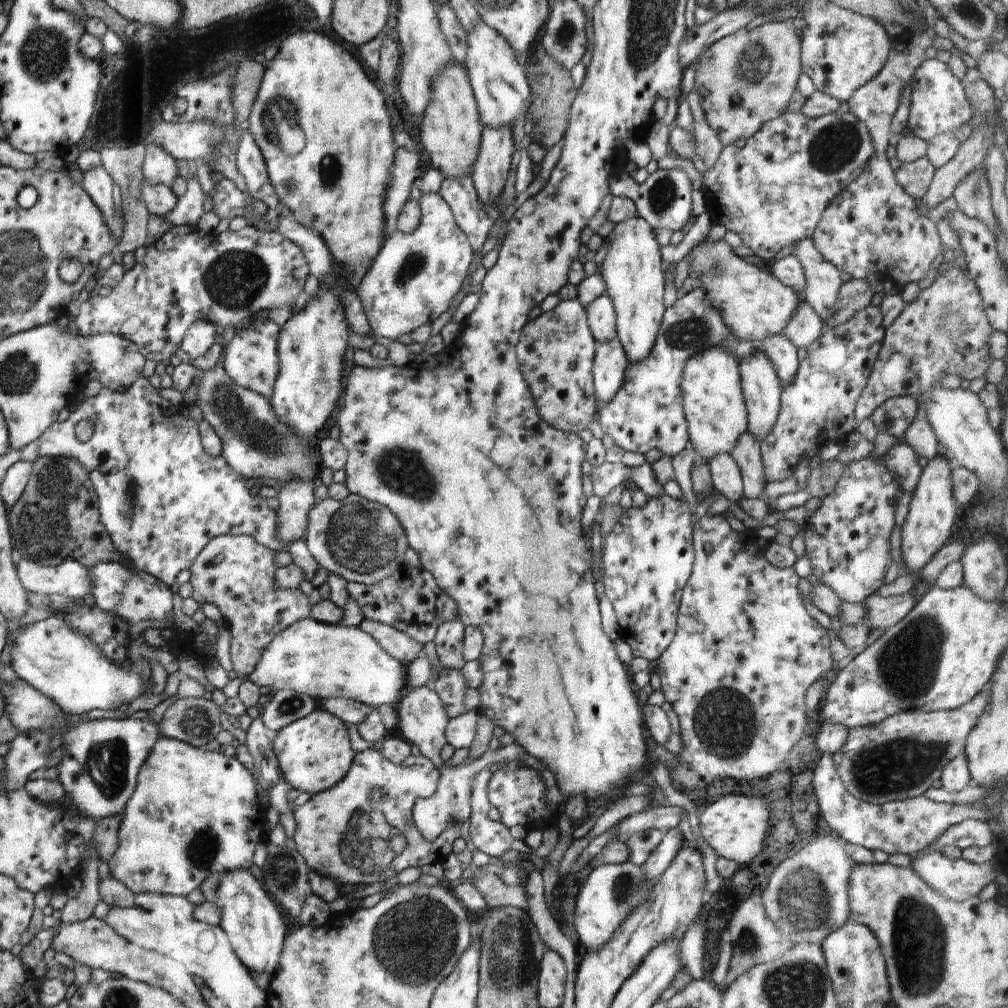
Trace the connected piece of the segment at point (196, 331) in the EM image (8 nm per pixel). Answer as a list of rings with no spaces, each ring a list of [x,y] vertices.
[[[196,320],[183,337],[180,354],[190,357],[190,361],[204,356],[216,340],[215,325],[206,320]]]

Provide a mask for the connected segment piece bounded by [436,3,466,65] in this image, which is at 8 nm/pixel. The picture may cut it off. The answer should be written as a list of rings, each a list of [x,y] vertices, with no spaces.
[[[448,3],[436,6],[438,24],[455,61],[466,64],[466,31]]]

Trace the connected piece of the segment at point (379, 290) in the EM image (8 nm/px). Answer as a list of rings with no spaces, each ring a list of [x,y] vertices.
[[[422,194],[418,202],[422,211],[420,226],[410,234],[397,230],[392,236],[385,238],[378,256],[374,258],[368,272],[354,289],[361,300],[371,332],[394,341],[403,334],[411,334],[423,324],[432,323],[442,312],[450,308],[454,296],[460,292],[468,276],[468,266],[472,264],[474,254],[466,233],[458,228],[451,208],[440,194]]]

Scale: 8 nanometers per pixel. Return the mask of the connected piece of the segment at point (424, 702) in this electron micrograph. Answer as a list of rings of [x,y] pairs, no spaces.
[[[426,686],[409,689],[403,693],[395,710],[399,719],[397,724],[399,734],[411,745],[416,744],[420,754],[433,762],[437,769],[442,768],[445,762],[440,757],[440,750],[446,744],[444,732],[451,718],[448,718],[448,712],[446,712],[442,700],[438,698],[438,694]]]

